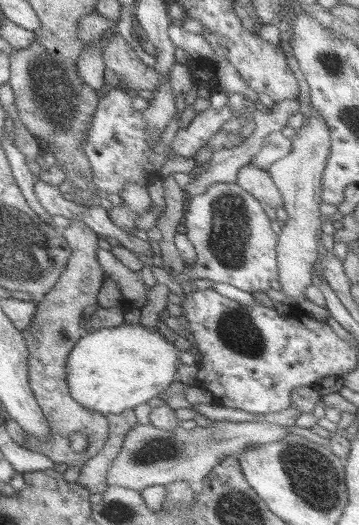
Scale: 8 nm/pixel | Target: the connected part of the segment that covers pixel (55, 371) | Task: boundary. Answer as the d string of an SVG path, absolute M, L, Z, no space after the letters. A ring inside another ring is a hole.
M69 221L59 232L70 247L70 256L57 282L36 304L32 320L21 331L28 353L28 386L41 408L45 423L50 427L50 436L44 445L38 445L37 439L24 433L26 442L23 448L41 452L54 464L65 463L68 467L81 467L102 448L108 434L108 422L106 417L87 411L86 407L79 405L70 396L66 384L66 359L75 342L87 332L79 326L79 315L84 308L96 303L97 292L102 289L103 276L96 260L96 233L81 221ZM77 432L84 433L89 440L88 448L83 453L75 453L69 449L68 437Z

